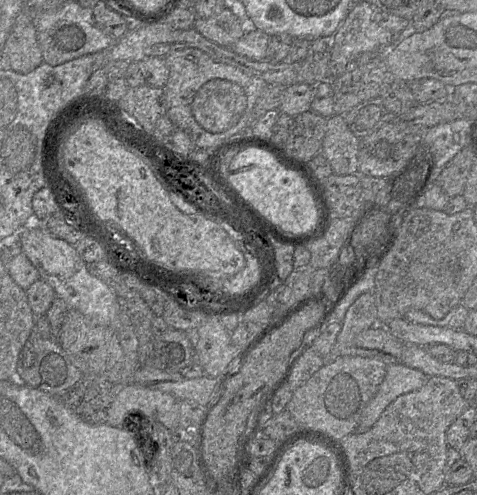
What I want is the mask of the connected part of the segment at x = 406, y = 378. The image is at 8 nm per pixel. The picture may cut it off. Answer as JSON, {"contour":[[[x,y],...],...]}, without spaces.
{"contour":[[[388,362],[385,378],[364,408],[354,433],[368,431],[397,397],[421,388],[428,379],[429,376],[421,370],[410,368],[401,362]]]}

